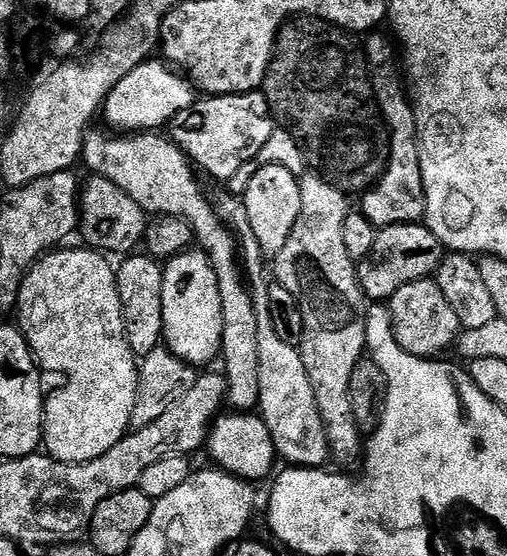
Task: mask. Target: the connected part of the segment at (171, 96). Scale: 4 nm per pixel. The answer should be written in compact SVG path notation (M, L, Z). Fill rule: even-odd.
M151 57L146 62L136 65L132 73L110 90L104 104L104 116L118 133L154 133L165 123L189 112L196 102L196 88L185 74L179 73L171 64L158 57Z

